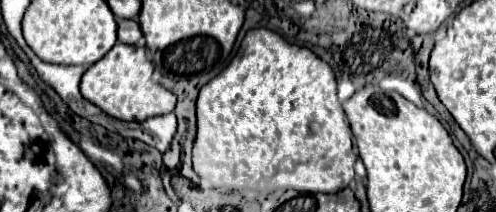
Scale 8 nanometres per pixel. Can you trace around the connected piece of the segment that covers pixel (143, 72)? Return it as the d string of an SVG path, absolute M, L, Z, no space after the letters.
M116 43L108 55L90 65L80 81L80 93L98 105L104 113L120 121L144 121L152 115L164 115L174 111L176 95L152 81L152 63L146 59L146 51L138 45Z

